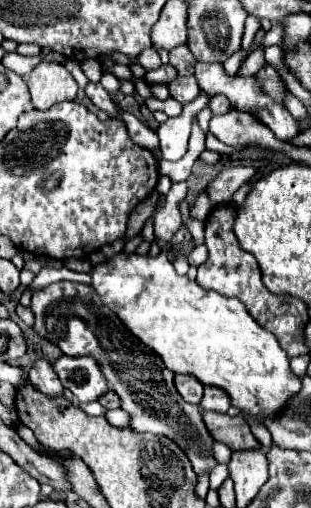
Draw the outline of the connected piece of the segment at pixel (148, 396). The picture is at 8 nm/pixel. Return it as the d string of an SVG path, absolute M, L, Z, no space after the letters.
M65 280L49 284L33 294L31 310L35 314L33 330L39 336L57 344L63 354L87 354L99 362L111 390L121 396L121 408L133 416L131 430L169 436L185 450L197 474L209 472L215 466L211 456L213 438L203 424L201 410L193 404L187 404L179 396L173 384L173 372L165 368L161 358L151 348L141 344L139 338L135 338L121 324L121 320L101 302L91 286Z

